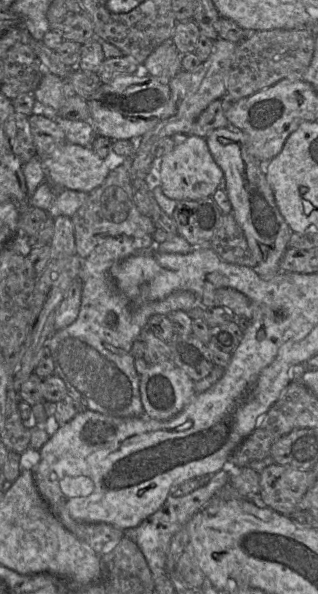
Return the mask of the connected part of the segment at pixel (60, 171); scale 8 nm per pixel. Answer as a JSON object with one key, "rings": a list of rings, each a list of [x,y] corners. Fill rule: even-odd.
{"rings":[[[65,142],[46,159],[45,182],[89,193],[104,182],[111,168],[112,162],[101,158],[91,147]]]}

